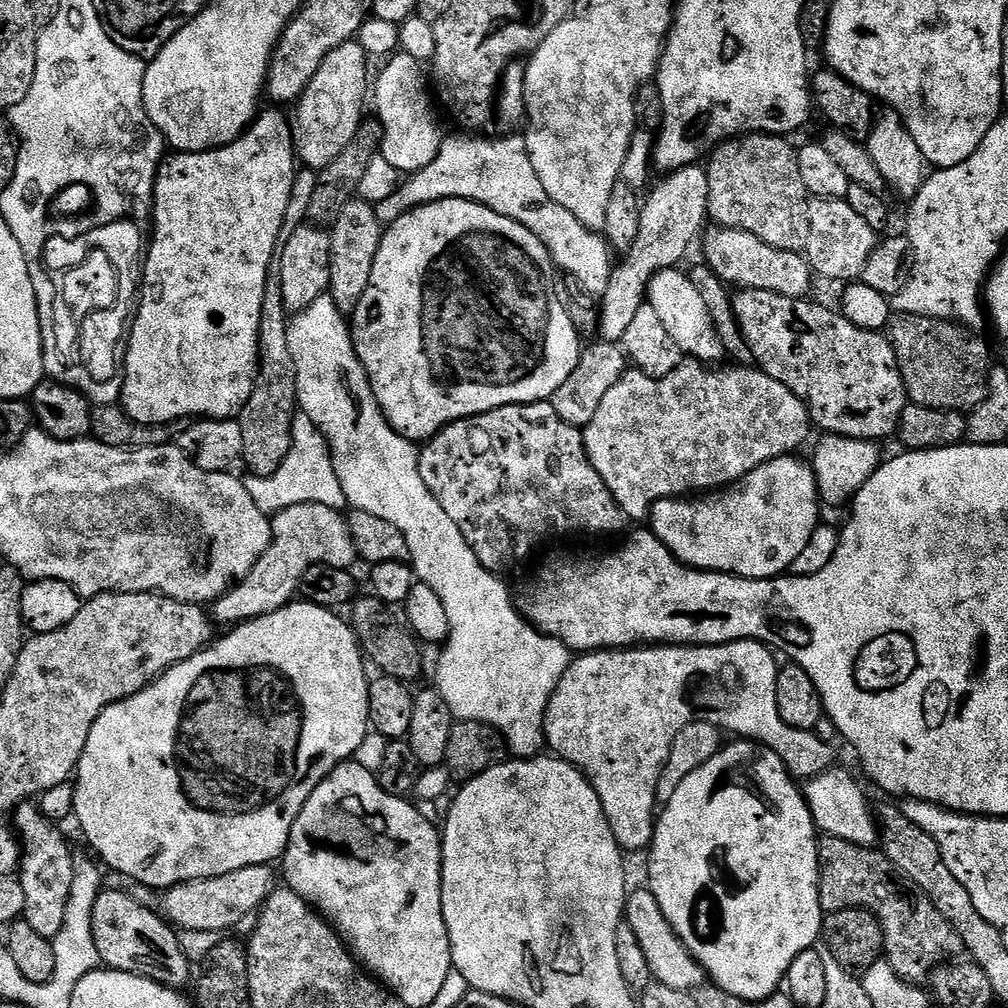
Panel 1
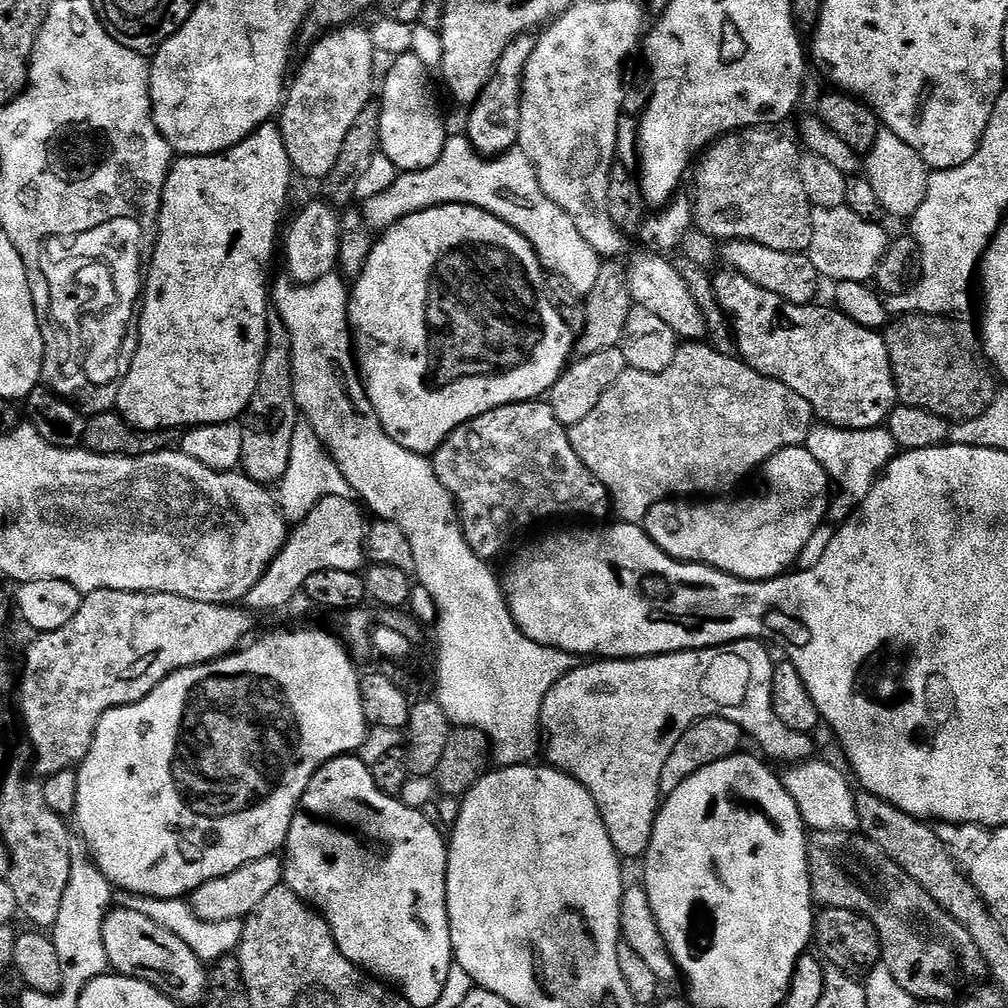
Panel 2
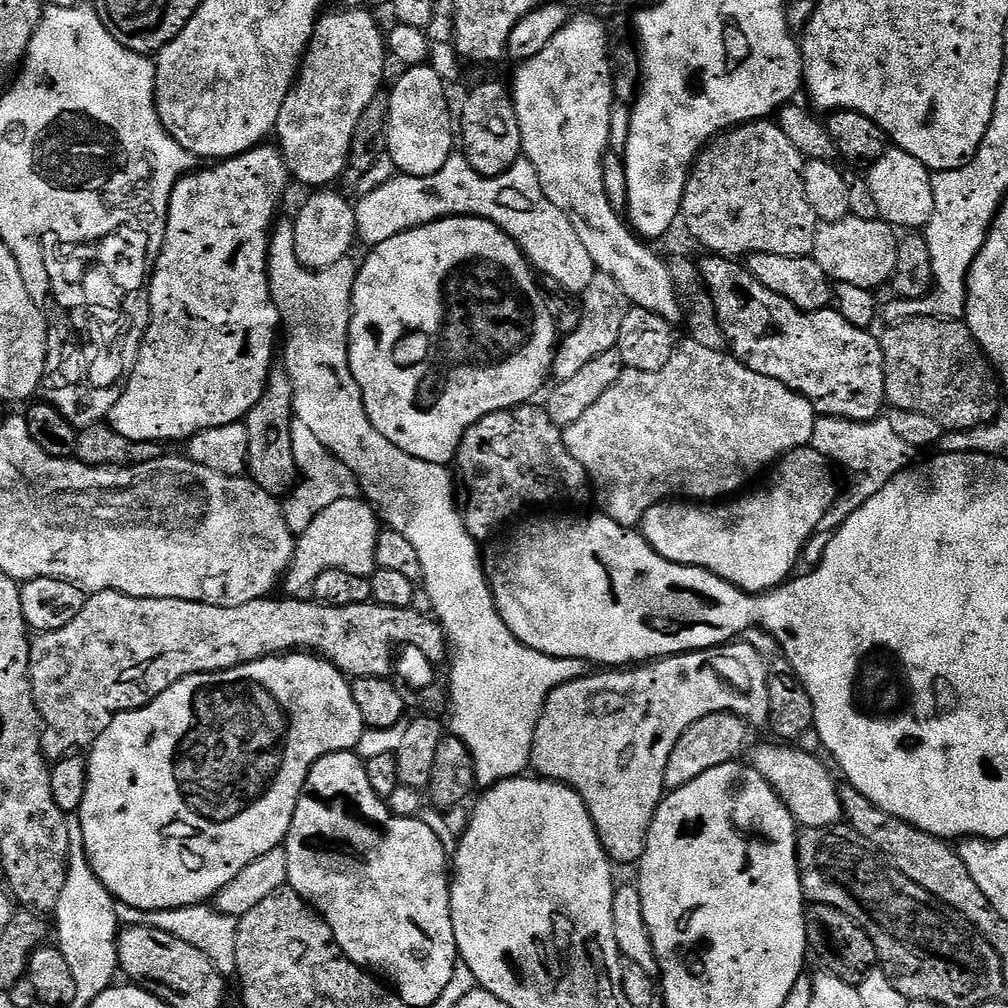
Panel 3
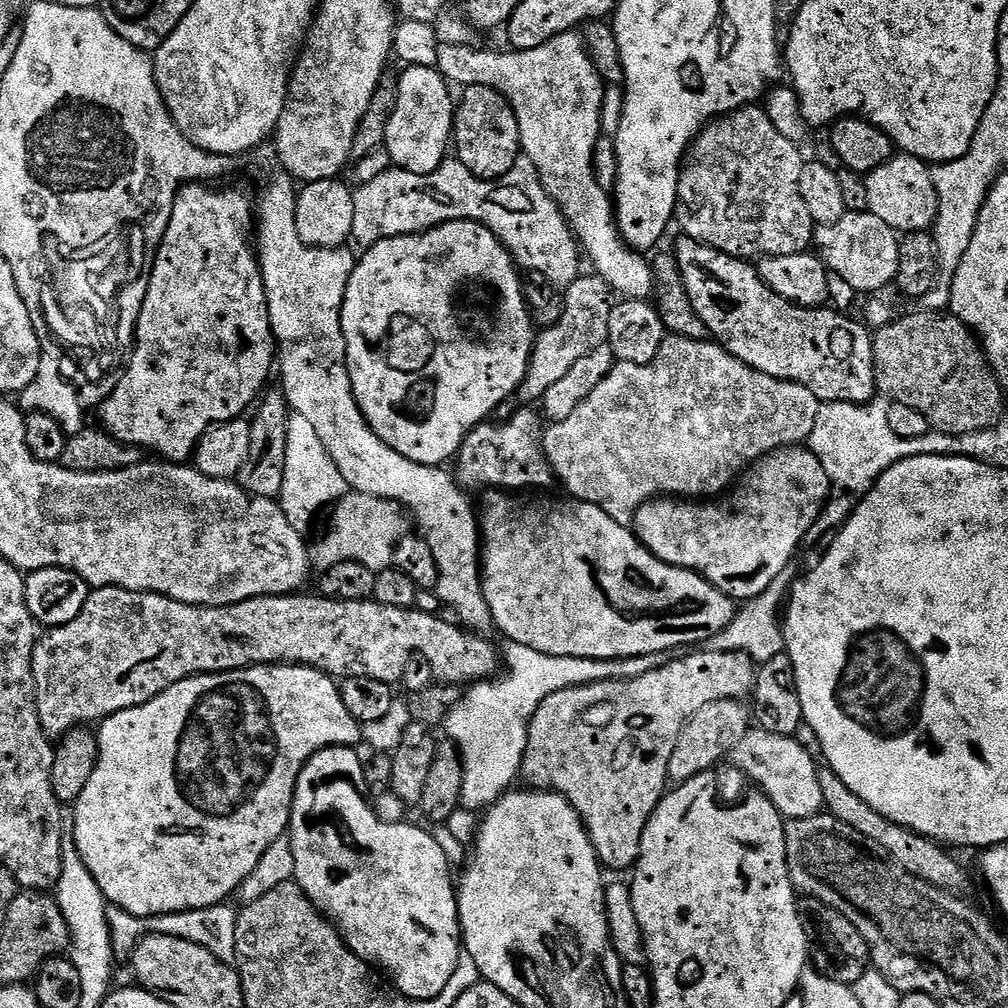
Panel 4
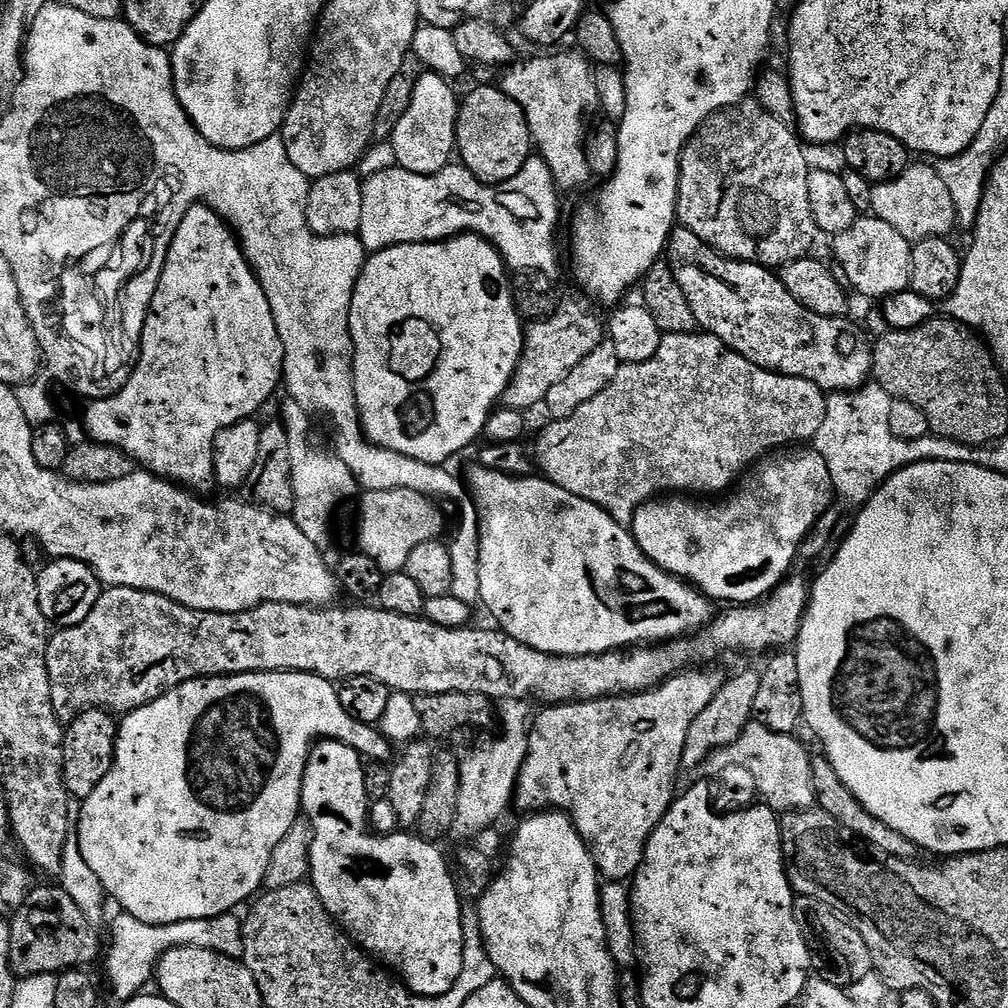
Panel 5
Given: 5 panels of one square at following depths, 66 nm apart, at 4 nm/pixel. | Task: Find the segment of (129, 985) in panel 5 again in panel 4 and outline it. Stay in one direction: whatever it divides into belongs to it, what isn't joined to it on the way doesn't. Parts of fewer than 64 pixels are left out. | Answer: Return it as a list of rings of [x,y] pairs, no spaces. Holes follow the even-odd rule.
[[[221,902],[211,906],[205,906],[202,910],[190,910],[189,912],[165,912],[163,914],[140,914],[136,915],[131,912],[121,911],[120,925],[115,925],[112,934],[112,945],[116,951],[117,957],[128,958],[136,950],[136,945],[144,939],[145,936],[153,936],[153,934],[166,934],[174,938],[182,938],[186,942],[194,942],[198,946],[202,946],[206,950],[210,950],[210,954],[214,954],[214,958],[218,958],[223,964],[235,965],[236,951],[238,950],[238,912],[234,907],[227,908],[227,903]]]

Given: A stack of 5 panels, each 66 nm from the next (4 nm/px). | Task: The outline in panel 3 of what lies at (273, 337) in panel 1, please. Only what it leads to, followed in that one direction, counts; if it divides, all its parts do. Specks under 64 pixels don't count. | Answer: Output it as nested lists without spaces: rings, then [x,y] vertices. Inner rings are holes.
[[[273,370],[268,375],[268,384],[264,387],[260,401],[249,410],[246,423],[248,426],[248,466],[247,475],[252,483],[262,490],[281,494],[293,487],[297,479],[296,459],[292,449],[292,379],[287,371]]]

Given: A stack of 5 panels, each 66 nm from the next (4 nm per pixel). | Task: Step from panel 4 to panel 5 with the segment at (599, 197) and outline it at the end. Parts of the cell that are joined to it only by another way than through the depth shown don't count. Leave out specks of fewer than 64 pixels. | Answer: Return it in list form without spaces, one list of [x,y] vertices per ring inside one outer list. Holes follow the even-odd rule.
[[[560,50],[549,51],[552,52],[549,56],[513,63],[498,81],[498,87],[522,106],[535,151],[552,171],[557,189],[572,192],[575,188],[586,187],[588,180],[593,179],[584,153],[584,111],[594,100],[594,68],[588,57],[579,51],[556,51]]]

